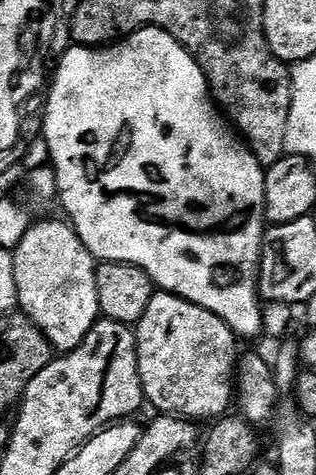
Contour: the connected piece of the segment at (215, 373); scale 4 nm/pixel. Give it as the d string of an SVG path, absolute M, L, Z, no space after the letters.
M161 290L135 325L135 335L141 385L146 401L153 403L158 413L213 422L230 411L235 400L239 340L215 314Z

